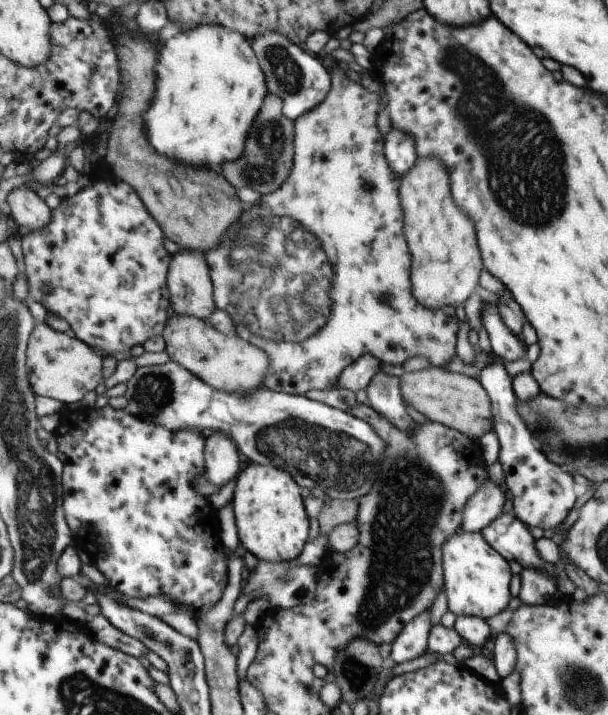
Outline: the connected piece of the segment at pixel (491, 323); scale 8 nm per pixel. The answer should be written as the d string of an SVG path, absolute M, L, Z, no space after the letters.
M484 304L480 308L480 321L489 337L491 353L503 361L521 359L527 351L521 338L517 338L504 324L496 304Z

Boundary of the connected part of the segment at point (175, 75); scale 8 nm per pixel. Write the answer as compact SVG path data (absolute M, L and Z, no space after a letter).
M201 26L191 34L177 34L175 38L177 40L173 40L163 52L163 64L157 66L161 70L157 96L153 98L151 110L145 114L149 144L155 146L157 152L195 168L217 168L221 162L241 160L265 98L266 85L260 58L253 51L252 44L247 42L248 38L225 26Z

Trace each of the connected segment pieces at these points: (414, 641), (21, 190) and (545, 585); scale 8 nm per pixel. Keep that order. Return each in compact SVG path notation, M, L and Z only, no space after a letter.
M428 611L418 615L410 622L396 640L390 645L388 664L400 664L413 660L426 652L426 641L431 626L428 622Z
M25 186L14 188L8 194L6 202L20 233L39 231L51 223L52 210L49 204L43 198L39 198L31 188Z
M522 569L519 576L521 587L517 598L520 603L533 607L551 603L557 590L557 584L552 577L532 569Z

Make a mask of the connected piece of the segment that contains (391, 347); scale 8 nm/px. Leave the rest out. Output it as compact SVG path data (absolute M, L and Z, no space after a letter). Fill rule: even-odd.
M330 70L332 72L332 89L328 92L327 98L315 109L307 112L305 116L301 116L296 119L292 124L293 130L293 166L291 166L291 172L289 172L289 176L287 176L287 180L277 188L274 192L271 192L267 195L261 196L261 203L256 206L246 206L245 212L242 218L229 230L227 235L224 237L222 244L213 251L207 252L207 260L209 269L212 272L212 280L214 283L214 298L216 301L216 306L219 309L225 310L236 322L237 334L246 339L248 342L251 342L253 345L256 345L263 350L269 360L269 372L265 376L263 386L267 389L283 389L283 390L291 390L296 395L301 395L304 392L309 390L316 389L324 389L329 391L331 389L336 388L337 380L340 377L340 373L344 371L349 364L354 363L357 358L365 355L366 352L377 353L380 356L381 362L383 365L400 365L404 360L411 358L413 356L421 356L427 360L429 366L431 367L444 367L447 362L451 361L453 358L453 346L455 346L455 330L457 330L457 318L455 318L455 314L453 314L453 308L444 307L440 310L429 311L425 309L424 306L421 306L417 300L411 295L410 292L410 283L409 283L409 274L410 274L410 255L408 254L408 249L405 243L405 240L402 236L402 213L400 210L399 200L398 200L398 187L400 184L400 178L396 176L396 173L393 173L391 170L391 166L389 166L385 156L384 156L384 143L381 142L381 136L378 134L377 128L375 128L375 112L377 112L377 102L379 102L379 98L377 96L379 93L369 94L367 90L363 90L361 86L355 84L355 82L351 82L351 80L347 80L345 78L345 74L341 72L341 70ZM363 182L367 182L371 188L369 190L363 190L361 188L361 184ZM385 295L388 300L381 301L380 297Z

